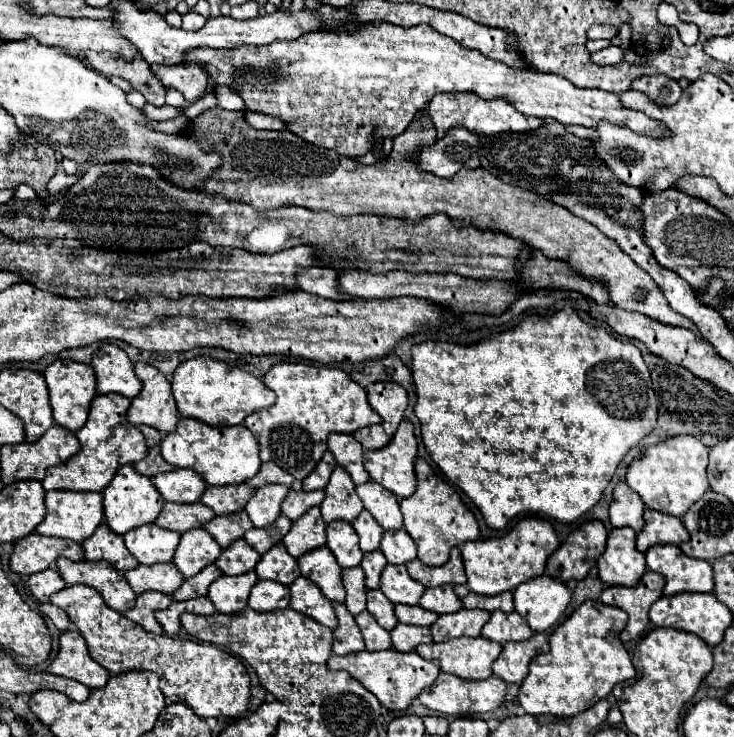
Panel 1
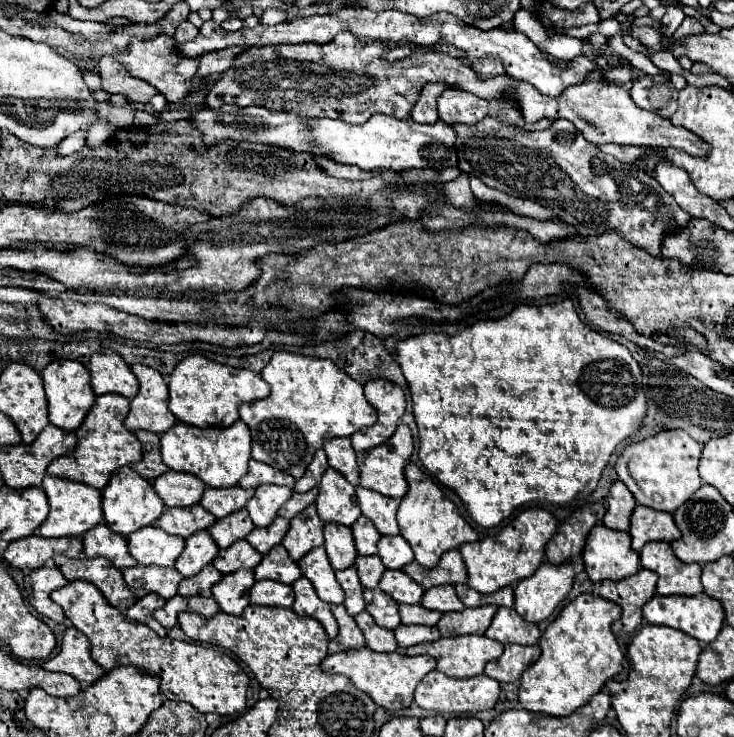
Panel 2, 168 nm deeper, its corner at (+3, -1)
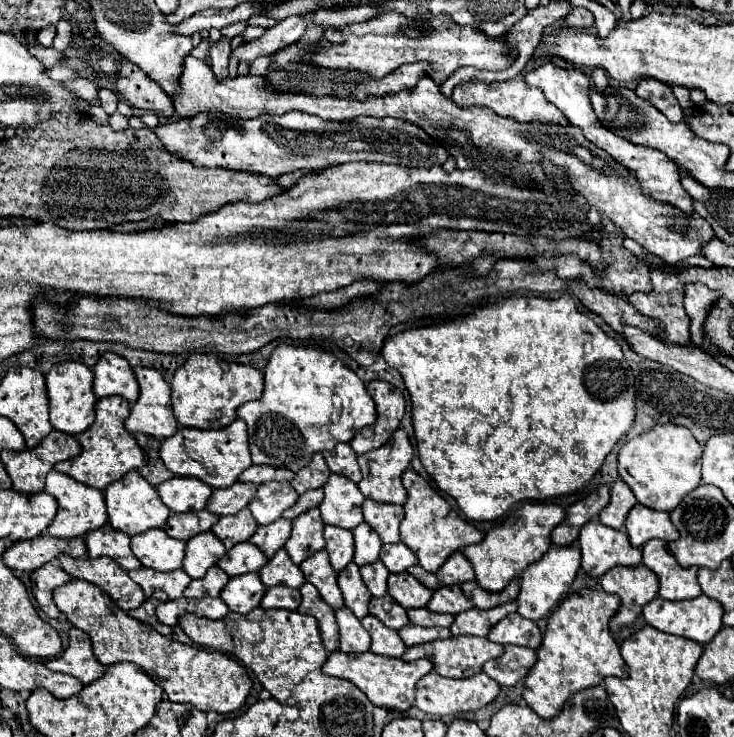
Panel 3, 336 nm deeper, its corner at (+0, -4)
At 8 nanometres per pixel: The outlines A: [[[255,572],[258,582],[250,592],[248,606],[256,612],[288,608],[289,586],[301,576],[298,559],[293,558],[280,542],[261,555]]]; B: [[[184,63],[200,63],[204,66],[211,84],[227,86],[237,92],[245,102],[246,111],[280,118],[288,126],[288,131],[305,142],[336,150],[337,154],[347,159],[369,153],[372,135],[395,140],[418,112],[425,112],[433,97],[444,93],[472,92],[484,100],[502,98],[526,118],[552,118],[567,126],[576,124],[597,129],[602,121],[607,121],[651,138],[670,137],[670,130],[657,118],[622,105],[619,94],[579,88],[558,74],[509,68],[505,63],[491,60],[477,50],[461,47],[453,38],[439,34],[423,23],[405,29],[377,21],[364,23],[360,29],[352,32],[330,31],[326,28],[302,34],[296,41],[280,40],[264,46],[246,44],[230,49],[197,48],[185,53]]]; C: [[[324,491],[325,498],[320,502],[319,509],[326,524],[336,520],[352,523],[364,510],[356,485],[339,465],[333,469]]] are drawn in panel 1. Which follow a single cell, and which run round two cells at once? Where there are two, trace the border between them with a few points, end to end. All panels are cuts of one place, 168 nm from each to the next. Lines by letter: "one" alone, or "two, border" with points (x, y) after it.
A: two, border (258, 580), (273, 579), (288, 586)
B: one
C: one

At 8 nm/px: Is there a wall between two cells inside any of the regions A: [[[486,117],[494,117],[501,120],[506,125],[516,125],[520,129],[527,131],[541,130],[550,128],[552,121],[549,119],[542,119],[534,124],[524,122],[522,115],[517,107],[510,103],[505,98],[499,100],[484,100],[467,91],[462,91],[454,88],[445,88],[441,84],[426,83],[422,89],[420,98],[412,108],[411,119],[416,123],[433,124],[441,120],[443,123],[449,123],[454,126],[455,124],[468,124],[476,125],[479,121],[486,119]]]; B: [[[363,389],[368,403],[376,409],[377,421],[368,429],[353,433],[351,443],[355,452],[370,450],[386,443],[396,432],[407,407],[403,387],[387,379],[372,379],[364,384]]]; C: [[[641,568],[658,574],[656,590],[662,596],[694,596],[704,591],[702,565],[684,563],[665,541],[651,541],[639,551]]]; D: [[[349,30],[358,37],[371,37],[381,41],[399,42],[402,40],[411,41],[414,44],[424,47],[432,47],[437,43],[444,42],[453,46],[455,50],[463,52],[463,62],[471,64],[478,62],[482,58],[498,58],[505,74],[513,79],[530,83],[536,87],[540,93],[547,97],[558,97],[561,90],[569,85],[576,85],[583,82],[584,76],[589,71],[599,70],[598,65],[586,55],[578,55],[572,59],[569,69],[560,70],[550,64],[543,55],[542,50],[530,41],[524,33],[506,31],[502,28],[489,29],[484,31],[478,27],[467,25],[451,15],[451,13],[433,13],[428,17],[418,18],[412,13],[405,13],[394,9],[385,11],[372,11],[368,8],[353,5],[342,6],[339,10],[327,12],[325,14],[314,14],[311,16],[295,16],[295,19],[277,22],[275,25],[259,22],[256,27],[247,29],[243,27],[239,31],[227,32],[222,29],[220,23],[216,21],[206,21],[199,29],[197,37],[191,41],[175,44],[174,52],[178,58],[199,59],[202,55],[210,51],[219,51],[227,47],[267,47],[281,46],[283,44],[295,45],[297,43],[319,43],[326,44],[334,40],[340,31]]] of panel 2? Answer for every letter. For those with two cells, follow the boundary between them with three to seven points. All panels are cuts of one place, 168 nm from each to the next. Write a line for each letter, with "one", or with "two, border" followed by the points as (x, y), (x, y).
A: two, border (445, 88), (436, 100), (439, 119)
B: one
C: one
D: one

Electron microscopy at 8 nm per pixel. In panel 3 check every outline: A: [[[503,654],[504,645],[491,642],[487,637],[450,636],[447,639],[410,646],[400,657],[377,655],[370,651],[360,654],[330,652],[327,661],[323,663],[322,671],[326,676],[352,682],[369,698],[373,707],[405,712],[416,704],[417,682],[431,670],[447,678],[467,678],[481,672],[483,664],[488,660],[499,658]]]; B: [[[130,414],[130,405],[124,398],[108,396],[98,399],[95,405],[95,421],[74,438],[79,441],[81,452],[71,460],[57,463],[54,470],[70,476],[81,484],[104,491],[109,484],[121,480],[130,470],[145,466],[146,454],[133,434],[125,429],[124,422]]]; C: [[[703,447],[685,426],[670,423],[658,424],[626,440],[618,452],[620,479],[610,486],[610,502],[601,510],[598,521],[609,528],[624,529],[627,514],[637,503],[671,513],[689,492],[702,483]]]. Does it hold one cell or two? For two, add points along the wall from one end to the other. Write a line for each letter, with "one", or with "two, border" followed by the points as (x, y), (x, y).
A: two, border (400, 657), (405, 660), (426, 657), (434, 669)
B: one
C: two, border (620, 479), (632, 491), (637, 502)

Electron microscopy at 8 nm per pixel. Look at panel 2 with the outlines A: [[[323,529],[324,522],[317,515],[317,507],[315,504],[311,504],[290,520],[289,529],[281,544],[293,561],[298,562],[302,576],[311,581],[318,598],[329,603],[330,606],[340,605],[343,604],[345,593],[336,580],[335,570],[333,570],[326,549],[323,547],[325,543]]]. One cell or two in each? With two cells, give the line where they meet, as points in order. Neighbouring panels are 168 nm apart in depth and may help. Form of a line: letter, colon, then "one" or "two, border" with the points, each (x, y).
A: two, border (322, 546), (312, 548), (296, 561)

